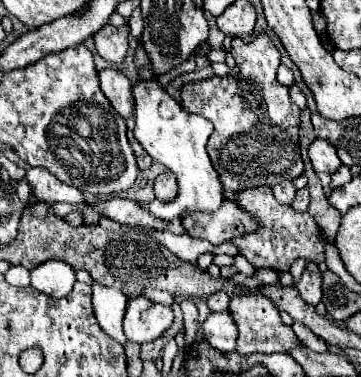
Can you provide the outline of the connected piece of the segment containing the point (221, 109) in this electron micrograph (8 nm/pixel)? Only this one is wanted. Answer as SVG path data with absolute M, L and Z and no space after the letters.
M258 32L252 42L244 42L242 38L232 40L232 56L240 72L236 76L210 76L204 80L196 80L184 84L180 90L182 108L190 114L200 114L214 124L214 132L210 138L212 148L212 164L220 174L226 192L238 192L242 188L254 186L276 186L282 180L296 180L304 172L304 162L300 156L300 108L290 98L290 88L282 86L276 80L276 70L280 66L280 52L270 40L266 32Z

